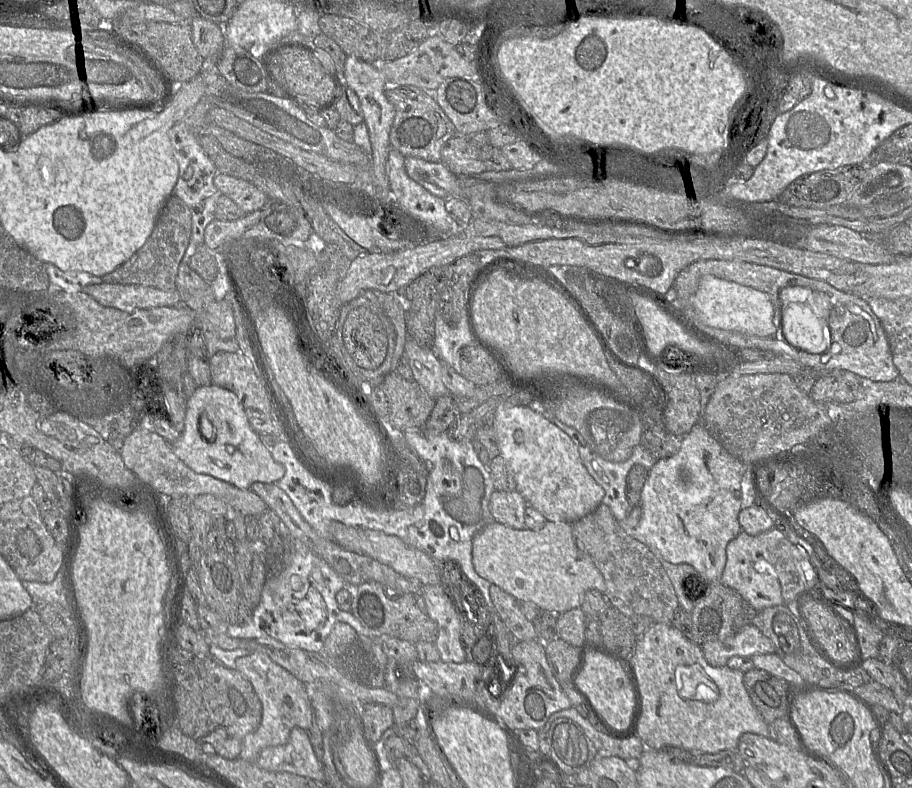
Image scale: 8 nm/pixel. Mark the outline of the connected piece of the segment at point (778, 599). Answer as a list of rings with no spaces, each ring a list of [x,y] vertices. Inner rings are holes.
[[[772,528],[757,536],[741,531],[726,547],[727,560],[720,582],[737,591],[745,603],[756,612],[784,604],[777,573],[769,562],[769,556],[784,538],[784,534],[777,528]]]

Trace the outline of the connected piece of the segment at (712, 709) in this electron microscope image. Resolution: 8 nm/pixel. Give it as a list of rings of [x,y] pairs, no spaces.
[[[654,623],[637,638],[635,649],[629,655],[642,703],[636,735],[646,748],[658,750],[680,747],[689,752],[715,754],[724,750],[737,750],[739,738],[745,733],[771,738],[771,726],[754,706],[743,683],[743,672],[728,666],[711,666],[701,646],[688,640],[672,624]]]

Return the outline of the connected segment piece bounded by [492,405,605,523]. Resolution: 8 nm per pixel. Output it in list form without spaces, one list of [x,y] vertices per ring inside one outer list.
[[[499,405],[492,418],[500,455],[511,470],[516,490],[548,522],[573,523],[593,512],[605,496],[584,466],[571,438],[530,406]]]

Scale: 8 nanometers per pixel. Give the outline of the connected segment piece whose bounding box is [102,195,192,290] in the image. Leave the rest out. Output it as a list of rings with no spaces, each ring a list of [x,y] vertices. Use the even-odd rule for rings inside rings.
[[[172,195],[166,202],[155,228],[146,243],[114,271],[102,276],[102,282],[139,284],[161,290],[176,290],[176,276],[192,232],[191,212],[179,197]]]

